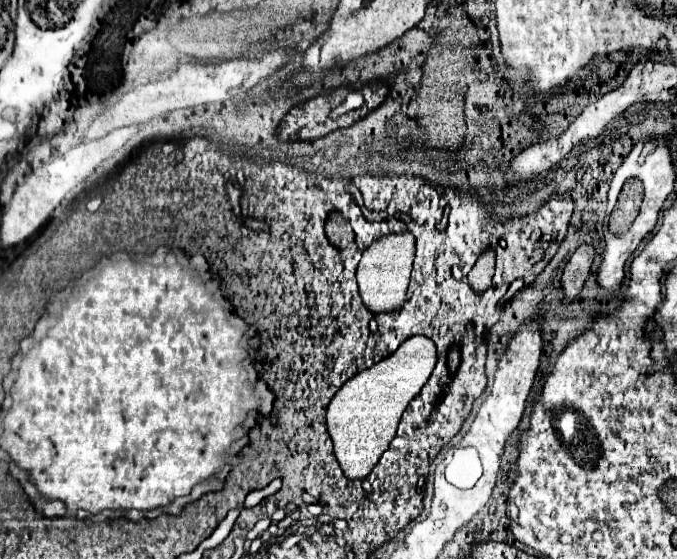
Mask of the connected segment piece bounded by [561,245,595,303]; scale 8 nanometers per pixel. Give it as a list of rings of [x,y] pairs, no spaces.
[[[579,245],[579,249],[569,259],[561,279],[561,291],[565,295],[565,303],[571,303],[583,289],[583,283],[589,277],[593,265],[593,257],[595,257],[593,245]]]

